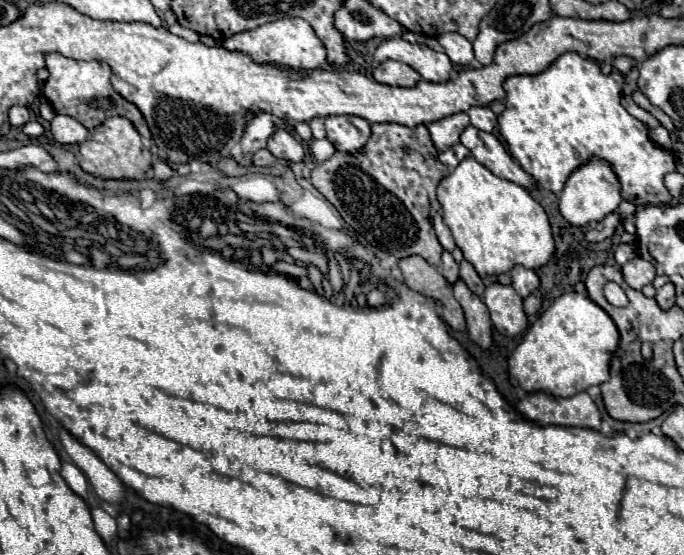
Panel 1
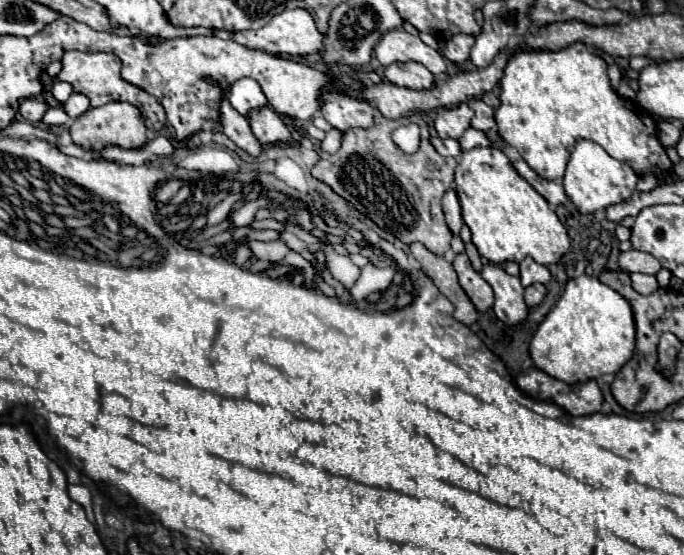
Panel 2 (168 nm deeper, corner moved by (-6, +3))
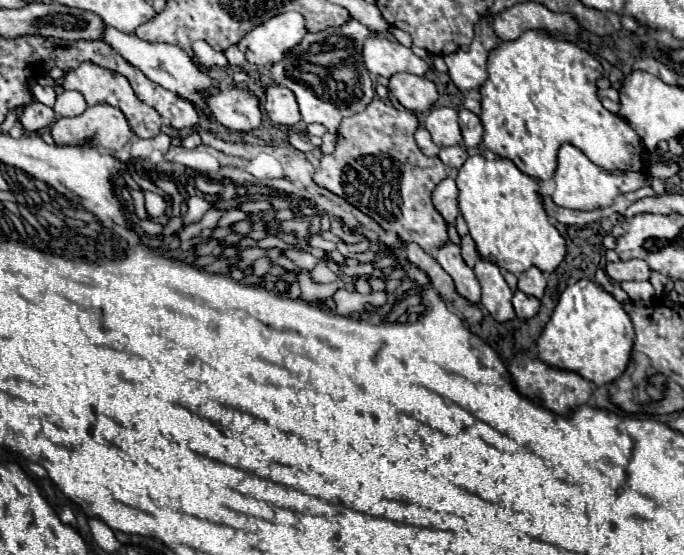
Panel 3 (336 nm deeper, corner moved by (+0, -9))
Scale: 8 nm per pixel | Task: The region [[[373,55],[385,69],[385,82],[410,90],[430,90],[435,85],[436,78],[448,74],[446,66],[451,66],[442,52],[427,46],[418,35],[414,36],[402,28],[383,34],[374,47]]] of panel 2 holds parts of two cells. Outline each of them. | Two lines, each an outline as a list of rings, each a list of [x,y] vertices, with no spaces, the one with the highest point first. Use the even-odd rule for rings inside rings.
[[[404,29],[389,30],[376,43],[373,55],[383,68],[395,62],[414,61],[423,64],[435,78],[446,76],[450,67],[442,52],[427,46],[417,35]]]
[[[395,62],[384,68],[384,80],[398,87],[410,90],[430,90],[436,78],[432,72],[418,62]]]

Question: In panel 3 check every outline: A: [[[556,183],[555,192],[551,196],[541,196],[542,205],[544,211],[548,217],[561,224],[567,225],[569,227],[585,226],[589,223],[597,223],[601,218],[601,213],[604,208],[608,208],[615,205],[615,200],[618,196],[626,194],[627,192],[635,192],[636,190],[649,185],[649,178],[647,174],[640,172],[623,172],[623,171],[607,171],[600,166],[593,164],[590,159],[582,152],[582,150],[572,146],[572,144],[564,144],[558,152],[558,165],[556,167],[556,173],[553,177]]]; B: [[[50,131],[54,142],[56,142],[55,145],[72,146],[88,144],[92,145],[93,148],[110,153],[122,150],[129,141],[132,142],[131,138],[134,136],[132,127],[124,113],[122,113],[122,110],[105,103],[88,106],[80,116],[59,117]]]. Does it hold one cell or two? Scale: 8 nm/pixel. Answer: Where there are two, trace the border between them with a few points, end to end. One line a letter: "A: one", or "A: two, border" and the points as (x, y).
A: two, border (551, 197), (557, 205), (566, 208), (582, 209), (584, 211), (597, 208), (602, 209)
B: one

